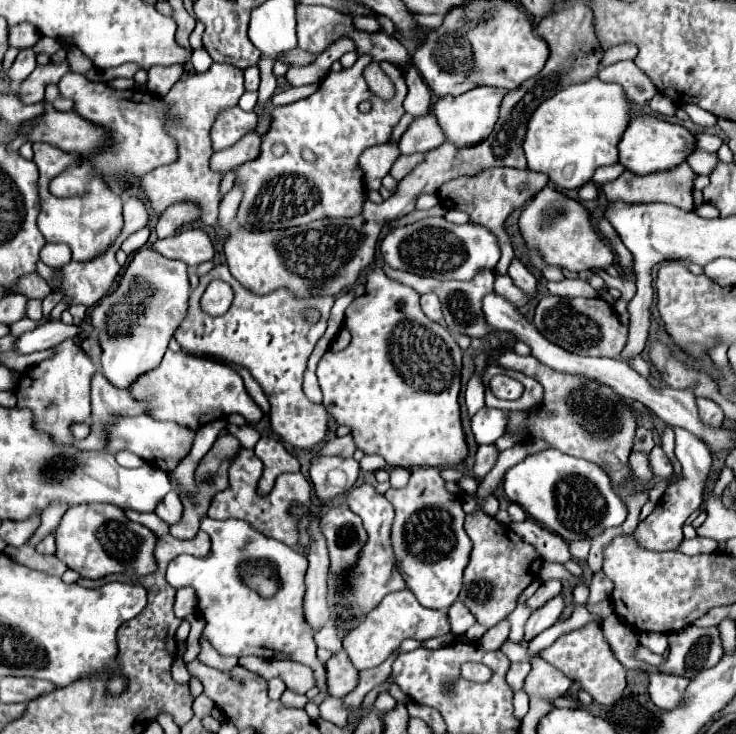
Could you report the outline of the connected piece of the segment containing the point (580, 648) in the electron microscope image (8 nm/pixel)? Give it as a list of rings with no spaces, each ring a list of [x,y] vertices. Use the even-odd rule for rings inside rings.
[[[591,621],[571,633],[561,635],[551,647],[543,649],[537,653],[537,657],[545,659],[547,663],[551,663],[553,667],[557,667],[559,671],[563,671],[569,679],[581,683],[581,687],[593,695],[593,699],[601,705],[613,705],[615,701],[621,699],[623,689],[627,685],[625,679],[625,667],[617,661],[617,657],[613,655],[609,643],[605,641],[603,629],[597,621]]]

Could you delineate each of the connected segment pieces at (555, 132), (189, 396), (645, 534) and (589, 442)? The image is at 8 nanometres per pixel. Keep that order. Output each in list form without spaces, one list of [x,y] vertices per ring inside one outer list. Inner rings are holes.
[[[597,77],[557,91],[543,101],[527,125],[523,143],[529,169],[547,173],[561,189],[577,189],[591,181],[597,167],[619,161],[617,143],[631,121],[631,103],[617,83],[605,83]]]
[[[167,349],[161,365],[151,373],[145,373],[145,377],[139,377],[139,381],[135,381],[129,391],[135,399],[147,401],[147,405],[151,405],[153,419],[175,421],[179,425],[187,425],[189,429],[199,429],[201,425],[231,413],[243,415],[251,425],[263,417],[263,411],[247,395],[243,379],[231,365],[209,357],[189,355],[185,351],[173,353]]]
[[[675,429],[675,455],[677,455],[679,463],[683,465],[683,479],[667,487],[657,509],[647,519],[643,519],[637,525],[637,529],[633,531],[633,539],[643,549],[651,549],[651,551],[677,549],[679,543],[683,541],[681,527],[683,527],[685,519],[695,509],[699,509],[699,505],[703,501],[703,491],[707,487],[707,479],[709,479],[709,471],[711,471],[711,463],[713,463],[713,457],[711,457],[707,445],[703,445],[703,441],[699,441],[697,437],[691,437],[691,433],[685,433],[685,429]]]
[[[505,351],[495,359],[495,363],[503,365],[503,367],[511,367],[515,371],[521,371],[529,377],[537,377],[537,381],[545,389],[543,407],[553,411],[553,415],[539,413],[537,409],[509,413],[509,431],[527,427],[531,433],[531,439],[535,439],[535,437],[543,439],[551,447],[555,447],[567,455],[589,459],[589,461],[597,463],[599,467],[603,467],[609,473],[615,491],[619,491],[619,485],[629,481],[627,459],[631,453],[637,423],[635,423],[635,413],[625,405],[625,401],[611,387],[587,381],[583,377],[575,377],[575,375],[567,375],[567,373],[563,375],[559,371],[553,371],[551,367],[537,361],[533,355],[521,357],[513,351]]]

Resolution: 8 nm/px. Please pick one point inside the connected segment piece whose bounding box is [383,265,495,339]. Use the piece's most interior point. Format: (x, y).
(461, 300)

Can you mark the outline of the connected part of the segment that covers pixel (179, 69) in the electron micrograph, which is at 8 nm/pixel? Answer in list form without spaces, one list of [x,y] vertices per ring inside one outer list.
[[[169,65],[169,67],[151,67],[147,89],[157,97],[165,97],[171,87],[181,79],[185,73],[185,65]]]

